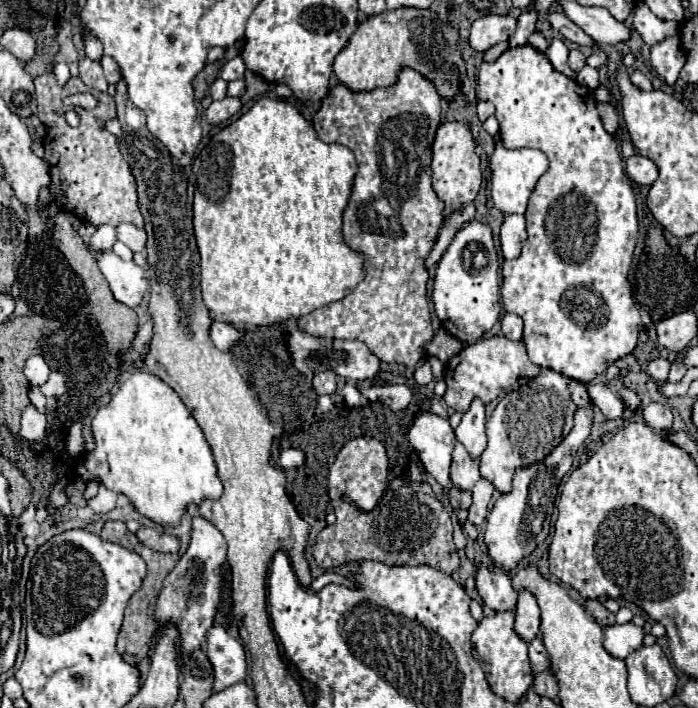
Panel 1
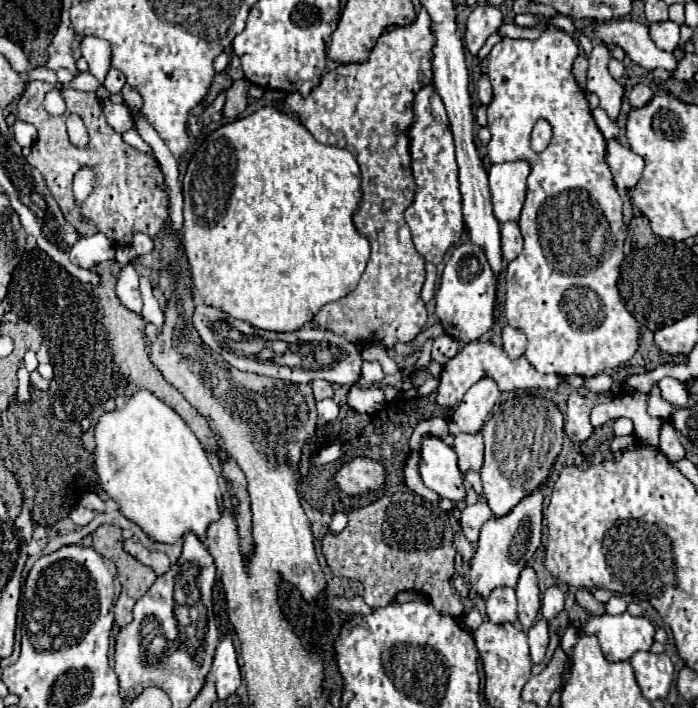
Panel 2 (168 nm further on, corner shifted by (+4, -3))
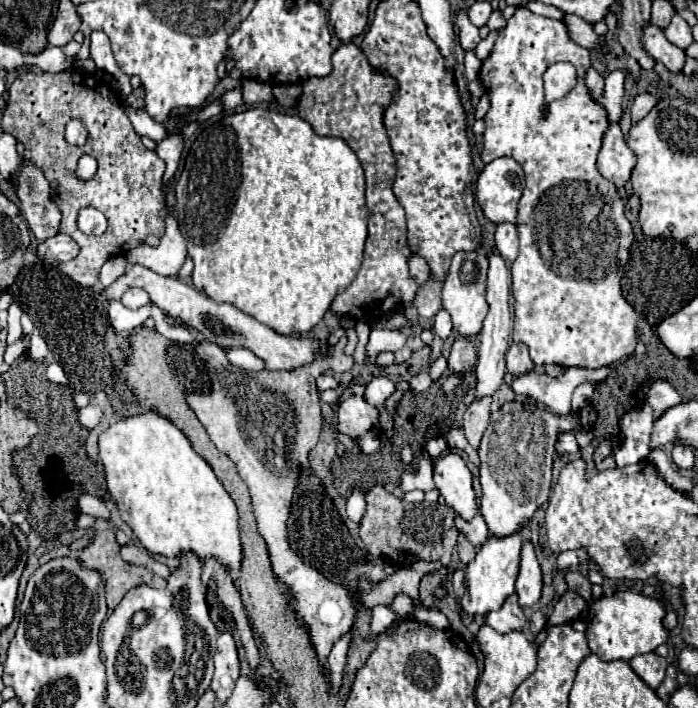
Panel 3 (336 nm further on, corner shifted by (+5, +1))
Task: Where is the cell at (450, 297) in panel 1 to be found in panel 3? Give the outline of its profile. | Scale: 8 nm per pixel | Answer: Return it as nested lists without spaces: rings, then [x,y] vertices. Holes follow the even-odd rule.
[[[460,251],[452,257],[452,265],[442,287],[442,307],[450,313],[454,329],[464,337],[480,333],[484,317],[488,313],[488,303],[484,299],[486,297],[486,271],[488,271],[488,259],[486,255],[478,251]]]

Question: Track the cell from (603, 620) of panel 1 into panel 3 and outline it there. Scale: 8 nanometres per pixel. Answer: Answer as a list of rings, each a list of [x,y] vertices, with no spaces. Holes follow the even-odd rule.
[[[566,571],[564,573],[564,581],[566,581],[566,585],[568,585],[570,591],[576,591],[588,603],[592,601],[592,583],[582,573],[578,573],[578,571]]]

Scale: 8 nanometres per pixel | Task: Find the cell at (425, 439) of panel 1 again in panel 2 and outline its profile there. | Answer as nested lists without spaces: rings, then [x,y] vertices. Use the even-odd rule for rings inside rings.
[[[425,437],[421,445],[421,479],[423,483],[455,503],[465,499],[463,473],[457,463],[457,453],[437,437]]]

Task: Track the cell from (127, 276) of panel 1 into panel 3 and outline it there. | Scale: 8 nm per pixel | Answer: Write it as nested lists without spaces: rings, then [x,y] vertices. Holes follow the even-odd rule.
[[[132,287],[132,289],[126,289],[126,291],[124,291],[124,295],[122,295],[120,301],[122,301],[122,305],[128,307],[128,309],[138,309],[138,307],[150,303],[150,297],[148,297],[148,293],[146,293],[144,289]]]

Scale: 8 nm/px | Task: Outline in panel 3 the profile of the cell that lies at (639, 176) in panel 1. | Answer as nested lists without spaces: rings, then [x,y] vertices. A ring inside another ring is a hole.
[[[610,125],[602,139],[602,149],[598,153],[598,169],[616,187],[624,187],[636,165],[636,155],[628,149],[618,125]]]

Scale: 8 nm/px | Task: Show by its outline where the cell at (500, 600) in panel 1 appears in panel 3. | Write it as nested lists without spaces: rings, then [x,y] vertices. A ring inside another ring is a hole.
[[[512,593],[498,611],[488,613],[486,623],[498,633],[510,633],[514,629],[522,629],[526,625],[526,617],[518,605],[518,595]]]

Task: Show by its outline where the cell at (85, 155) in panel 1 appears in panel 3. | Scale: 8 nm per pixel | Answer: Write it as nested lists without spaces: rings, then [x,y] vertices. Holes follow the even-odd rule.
[[[84,71],[64,73],[22,73],[8,89],[10,101],[6,105],[2,127],[14,133],[24,143],[24,159],[42,169],[52,187],[52,199],[62,211],[62,231],[80,245],[80,255],[74,261],[60,263],[58,269],[84,287],[98,283],[100,267],[114,255],[126,253],[144,243],[148,235],[164,235],[166,229],[166,193],[164,171],[166,163],[140,143],[124,109],[118,105],[120,97],[110,87]],[[70,119],[82,119],[88,129],[88,141],[82,147],[72,147],[64,139],[64,125]],[[80,155],[92,155],[98,161],[98,173],[92,181],[80,183],[74,177]],[[82,207],[94,207],[108,219],[104,235],[84,235],[76,227],[76,215]]]

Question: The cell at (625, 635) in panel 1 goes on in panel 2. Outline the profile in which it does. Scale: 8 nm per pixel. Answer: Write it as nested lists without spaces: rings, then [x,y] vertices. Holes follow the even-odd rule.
[[[625,611],[621,615],[591,615],[583,633],[599,639],[607,661],[625,661],[637,651],[651,649],[655,627],[647,617],[633,617]]]

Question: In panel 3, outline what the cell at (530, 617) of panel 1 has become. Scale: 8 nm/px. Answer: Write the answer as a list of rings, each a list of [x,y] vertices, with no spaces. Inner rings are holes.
[[[532,543],[522,545],[522,561],[520,561],[520,575],[516,581],[516,593],[520,597],[520,607],[532,607],[540,599],[542,591],[542,571],[534,555]]]

